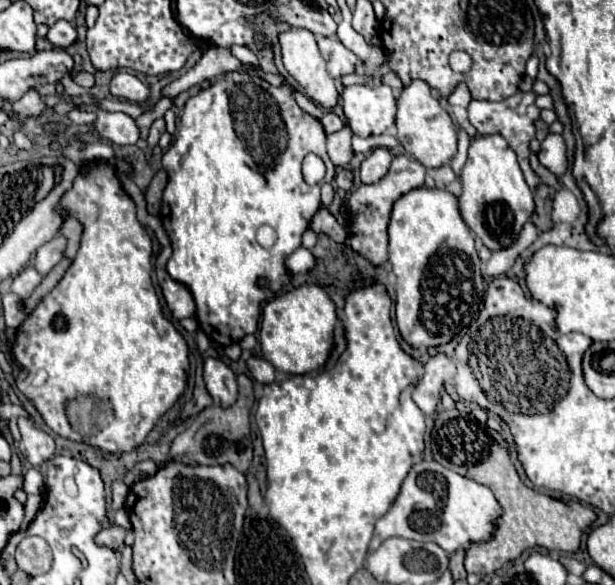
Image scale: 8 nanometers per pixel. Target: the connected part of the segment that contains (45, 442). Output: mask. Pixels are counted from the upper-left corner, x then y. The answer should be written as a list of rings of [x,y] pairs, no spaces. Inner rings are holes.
[[[18,417],[18,429],[20,429],[20,451],[22,455],[34,465],[42,465],[54,455],[54,439],[42,431],[34,417]]]

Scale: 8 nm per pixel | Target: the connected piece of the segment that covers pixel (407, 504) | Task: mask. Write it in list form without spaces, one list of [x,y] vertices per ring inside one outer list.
[[[420,461],[410,469],[390,511],[376,523],[374,537],[370,541],[370,553],[376,551],[388,537],[432,541],[446,553],[454,553],[460,547],[466,547],[466,543],[472,545],[492,541],[500,515],[502,507],[486,485],[466,479],[442,467],[438,461]]]

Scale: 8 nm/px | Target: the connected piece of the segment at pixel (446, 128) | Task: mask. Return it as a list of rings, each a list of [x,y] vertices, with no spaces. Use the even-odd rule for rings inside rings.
[[[414,81],[402,89],[398,99],[398,113],[396,113],[396,127],[398,127],[398,141],[406,153],[410,153],[416,161],[420,161],[426,169],[438,169],[448,165],[456,155],[458,135],[456,125],[450,115],[440,107],[438,99],[432,97],[430,87],[422,81]]]

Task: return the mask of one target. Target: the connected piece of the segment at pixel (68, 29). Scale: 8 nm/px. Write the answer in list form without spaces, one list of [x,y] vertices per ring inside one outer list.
[[[58,21],[50,27],[48,31],[48,41],[54,45],[54,47],[60,47],[60,49],[68,49],[72,47],[76,41],[78,41],[78,33],[74,29],[72,23],[68,21]]]

